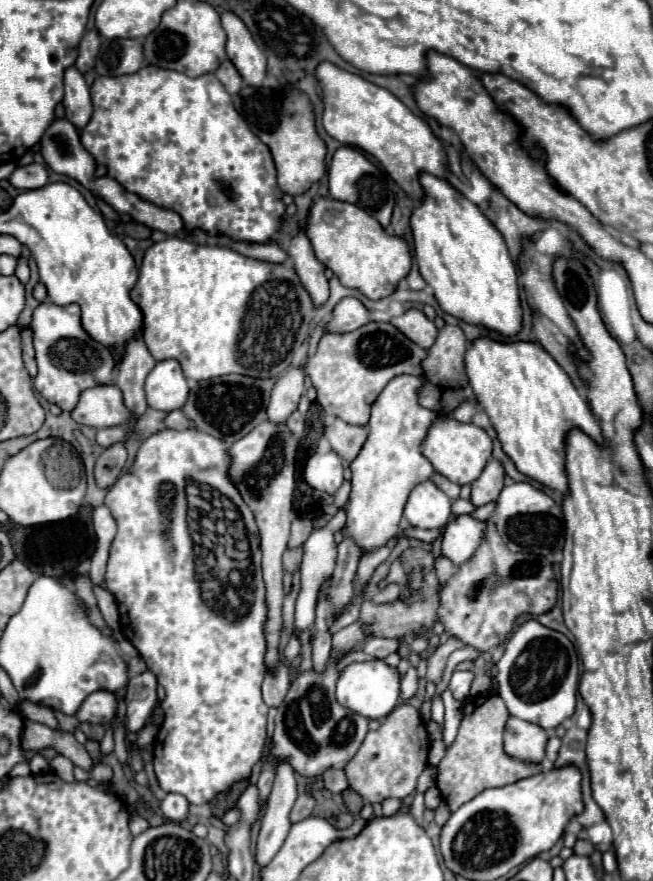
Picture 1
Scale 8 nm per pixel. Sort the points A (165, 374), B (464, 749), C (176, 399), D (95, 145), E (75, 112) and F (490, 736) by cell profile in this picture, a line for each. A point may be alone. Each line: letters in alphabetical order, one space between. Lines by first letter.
A C
B F
D
E

